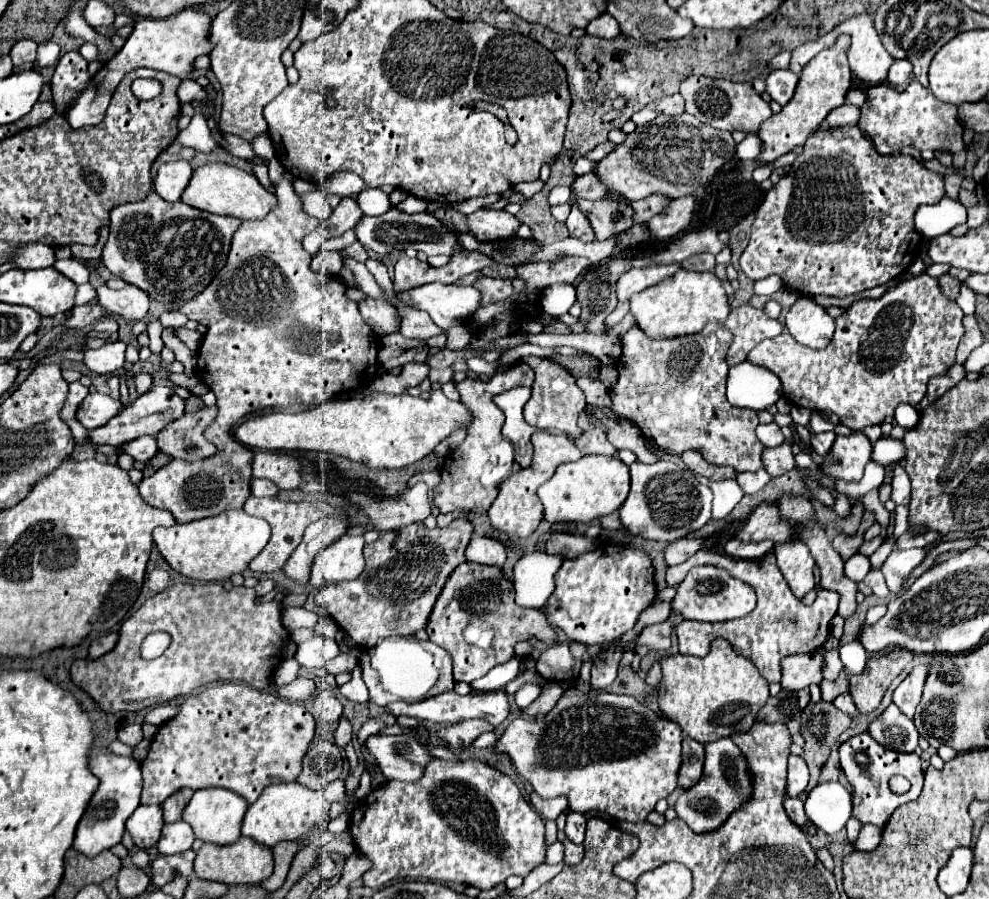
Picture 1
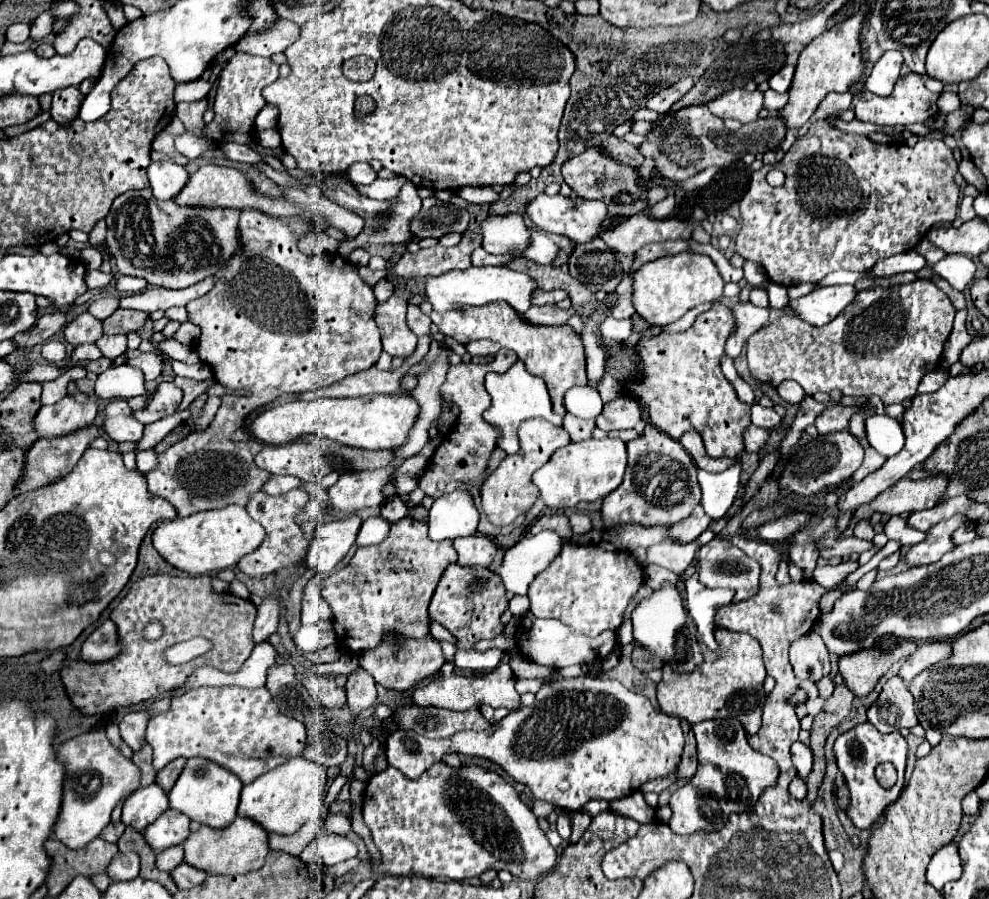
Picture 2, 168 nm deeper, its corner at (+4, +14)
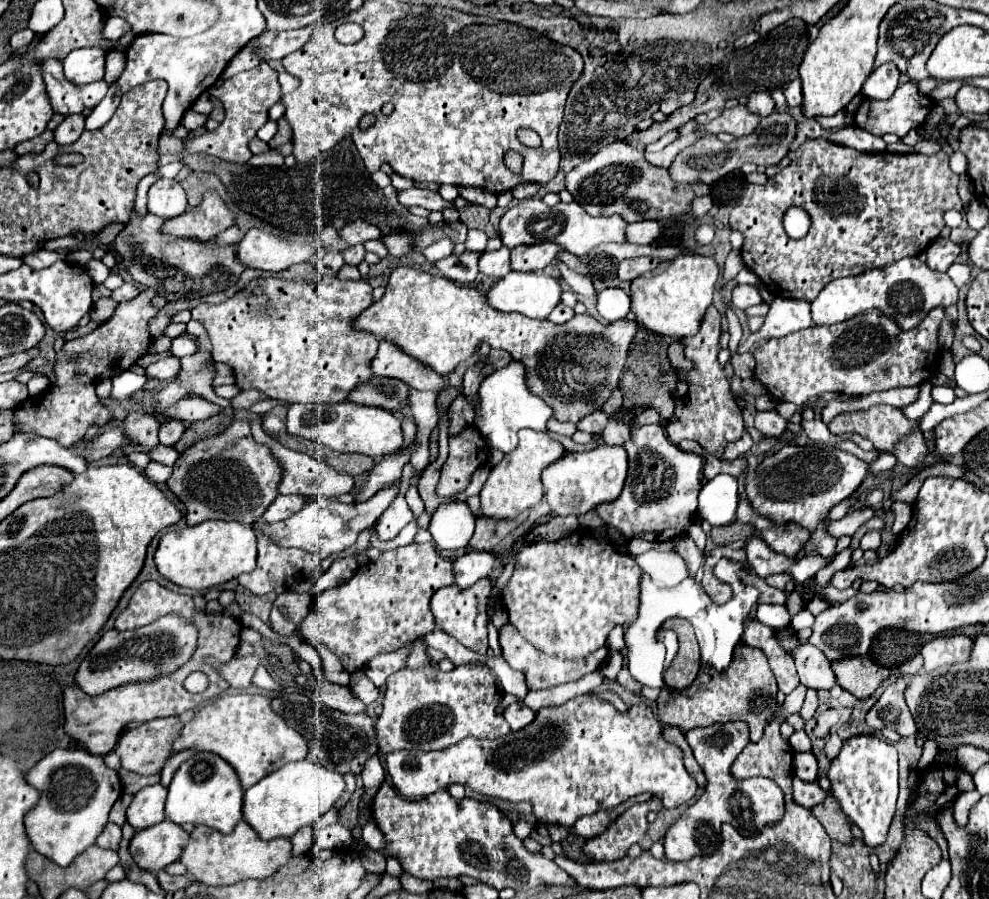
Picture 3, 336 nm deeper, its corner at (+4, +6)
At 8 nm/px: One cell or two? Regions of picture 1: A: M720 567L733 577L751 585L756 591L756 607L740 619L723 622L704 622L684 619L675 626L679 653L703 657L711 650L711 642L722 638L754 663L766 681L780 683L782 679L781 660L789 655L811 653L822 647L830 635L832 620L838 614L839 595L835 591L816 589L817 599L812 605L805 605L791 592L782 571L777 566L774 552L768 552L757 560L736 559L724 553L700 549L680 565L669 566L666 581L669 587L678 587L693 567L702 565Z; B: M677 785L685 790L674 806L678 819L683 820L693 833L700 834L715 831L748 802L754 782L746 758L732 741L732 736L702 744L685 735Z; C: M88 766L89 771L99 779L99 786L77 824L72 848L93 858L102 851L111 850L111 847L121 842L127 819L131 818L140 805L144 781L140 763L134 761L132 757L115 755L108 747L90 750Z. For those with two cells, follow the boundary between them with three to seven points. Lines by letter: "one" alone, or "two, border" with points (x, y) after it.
A: one
B: two, border (704, 744), (704, 760), (701, 775), (694, 784), (685, 790)
C: one

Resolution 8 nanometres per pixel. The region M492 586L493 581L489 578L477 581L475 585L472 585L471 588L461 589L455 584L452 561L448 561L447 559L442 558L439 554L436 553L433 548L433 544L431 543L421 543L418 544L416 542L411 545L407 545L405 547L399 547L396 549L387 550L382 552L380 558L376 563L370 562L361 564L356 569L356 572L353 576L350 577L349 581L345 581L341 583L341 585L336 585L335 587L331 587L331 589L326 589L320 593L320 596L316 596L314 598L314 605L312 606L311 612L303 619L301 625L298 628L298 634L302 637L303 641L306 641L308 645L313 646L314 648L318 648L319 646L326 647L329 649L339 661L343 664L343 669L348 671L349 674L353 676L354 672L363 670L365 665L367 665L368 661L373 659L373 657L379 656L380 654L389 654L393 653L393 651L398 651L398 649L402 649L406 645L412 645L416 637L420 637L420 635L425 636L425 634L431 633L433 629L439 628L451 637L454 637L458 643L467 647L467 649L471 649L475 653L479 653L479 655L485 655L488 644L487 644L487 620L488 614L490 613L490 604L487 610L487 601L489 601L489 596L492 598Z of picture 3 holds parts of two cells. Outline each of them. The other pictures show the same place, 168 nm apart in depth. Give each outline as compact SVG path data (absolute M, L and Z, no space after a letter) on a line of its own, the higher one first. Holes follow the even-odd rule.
M416 542L411 545L407 545L405 547L399 547L396 549L387 550L382 552L380 558L376 563L370 562L361 564L356 569L356 572L353 576L350 577L349 581L345 581L341 583L341 585L336 585L335 587L331 587L331 589L326 589L320 593L320 596L316 596L314 598L314 605L312 606L311 612L303 619L301 625L298 628L298 634L302 637L303 641L306 641L308 645L313 646L314 648L318 648L319 646L326 647L329 649L339 661L343 664L343 669L348 671L349 674L353 676L354 672L363 670L365 665L367 665L368 661L373 659L373 657L379 656L380 654L389 654L393 653L393 651L398 651L398 649L402 649L406 645L412 645L416 637L420 637L420 635L425 636L425 634L431 633L433 629L436 629L436 621L433 616L433 612L430 609L430 599L435 591L441 589L442 587L447 587L455 584L452 561L448 561L447 559L442 558L439 554L436 553L433 548L433 544L431 543L421 543L418 544Z
M489 578L477 581L468 589L461 589L453 584L438 589L430 599L430 609L436 621L436 628L445 631L458 643L477 654L479 653L479 655L485 655L488 649L487 620L490 604L487 610L487 601L489 601L489 596L492 598L492 586L493 581Z

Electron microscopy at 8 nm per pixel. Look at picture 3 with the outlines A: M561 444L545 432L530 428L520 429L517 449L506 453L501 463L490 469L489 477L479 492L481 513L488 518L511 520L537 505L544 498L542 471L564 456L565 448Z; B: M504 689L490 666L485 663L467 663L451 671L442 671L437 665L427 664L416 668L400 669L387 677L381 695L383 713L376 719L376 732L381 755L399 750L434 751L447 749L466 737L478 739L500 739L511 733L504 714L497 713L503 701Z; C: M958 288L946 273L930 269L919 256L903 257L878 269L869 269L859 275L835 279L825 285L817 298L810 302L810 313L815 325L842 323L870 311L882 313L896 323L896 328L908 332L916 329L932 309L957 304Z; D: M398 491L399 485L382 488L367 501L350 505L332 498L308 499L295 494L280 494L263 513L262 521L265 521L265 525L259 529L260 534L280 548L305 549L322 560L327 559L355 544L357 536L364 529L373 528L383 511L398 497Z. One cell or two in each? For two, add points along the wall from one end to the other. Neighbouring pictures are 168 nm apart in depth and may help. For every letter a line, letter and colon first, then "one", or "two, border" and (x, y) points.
A: one
B: one
C: one
D: two, border (309, 499), (298, 511), (286, 518), (265, 524)

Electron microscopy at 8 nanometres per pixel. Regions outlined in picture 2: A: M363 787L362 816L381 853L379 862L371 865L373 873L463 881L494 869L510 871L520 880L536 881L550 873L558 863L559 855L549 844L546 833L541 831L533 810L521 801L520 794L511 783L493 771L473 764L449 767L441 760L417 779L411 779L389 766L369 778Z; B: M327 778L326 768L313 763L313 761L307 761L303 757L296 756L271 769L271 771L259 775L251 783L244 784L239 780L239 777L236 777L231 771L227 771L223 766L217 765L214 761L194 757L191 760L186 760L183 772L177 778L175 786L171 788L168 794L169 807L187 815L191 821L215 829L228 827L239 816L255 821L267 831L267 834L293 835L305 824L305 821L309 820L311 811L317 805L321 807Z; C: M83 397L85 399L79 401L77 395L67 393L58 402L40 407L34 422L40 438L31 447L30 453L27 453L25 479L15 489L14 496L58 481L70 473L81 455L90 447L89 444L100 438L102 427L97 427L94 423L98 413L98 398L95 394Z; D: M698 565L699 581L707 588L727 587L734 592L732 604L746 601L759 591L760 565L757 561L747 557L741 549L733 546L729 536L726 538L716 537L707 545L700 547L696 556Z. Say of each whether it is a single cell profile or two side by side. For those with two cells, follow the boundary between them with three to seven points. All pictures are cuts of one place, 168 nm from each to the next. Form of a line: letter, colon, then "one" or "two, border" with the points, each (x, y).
A: one
B: two, border (244, 784), (239, 794), (238, 815)
C: two, border (93, 423), (90, 422), (59, 436), (40, 438)
D: one

